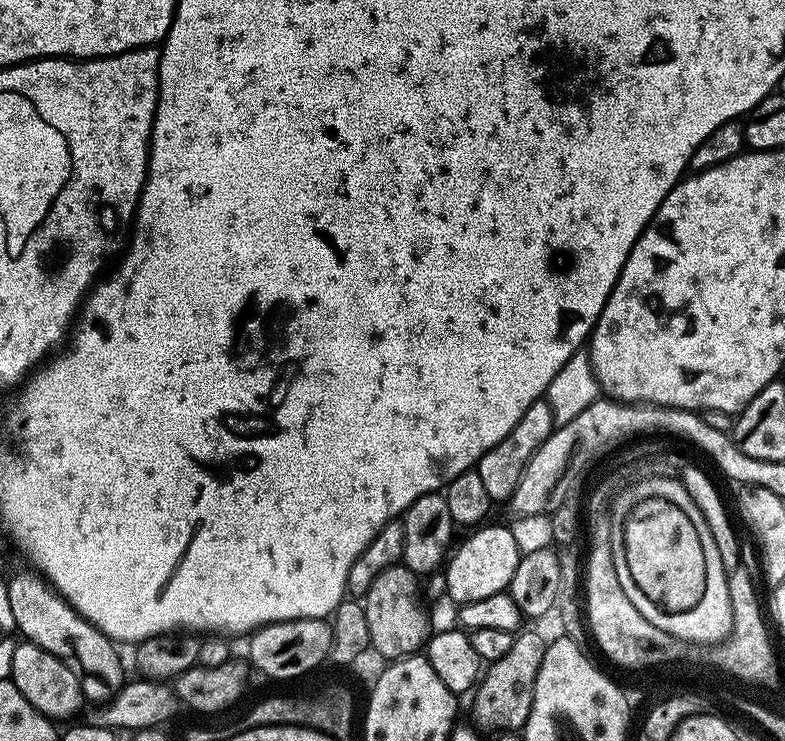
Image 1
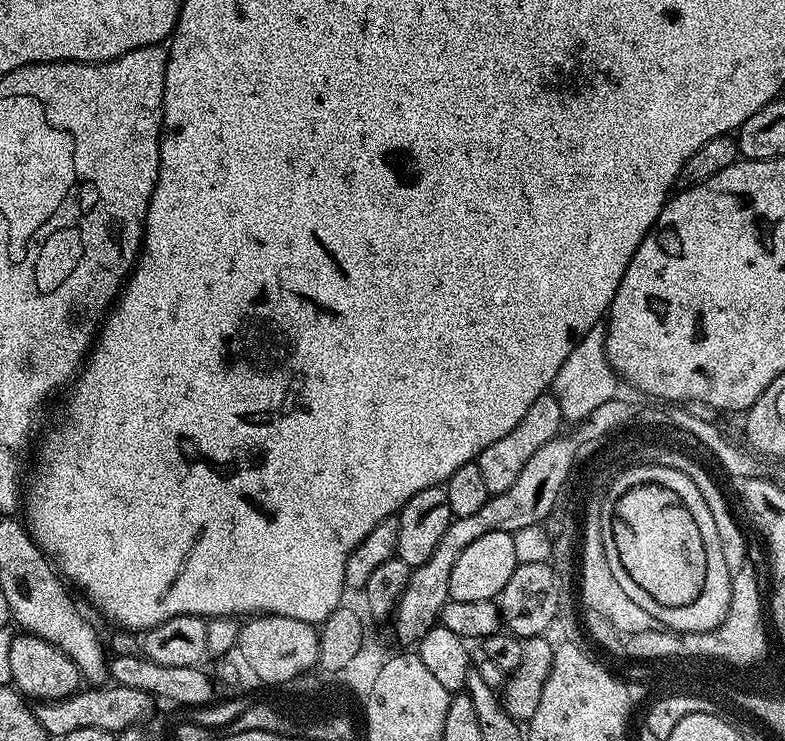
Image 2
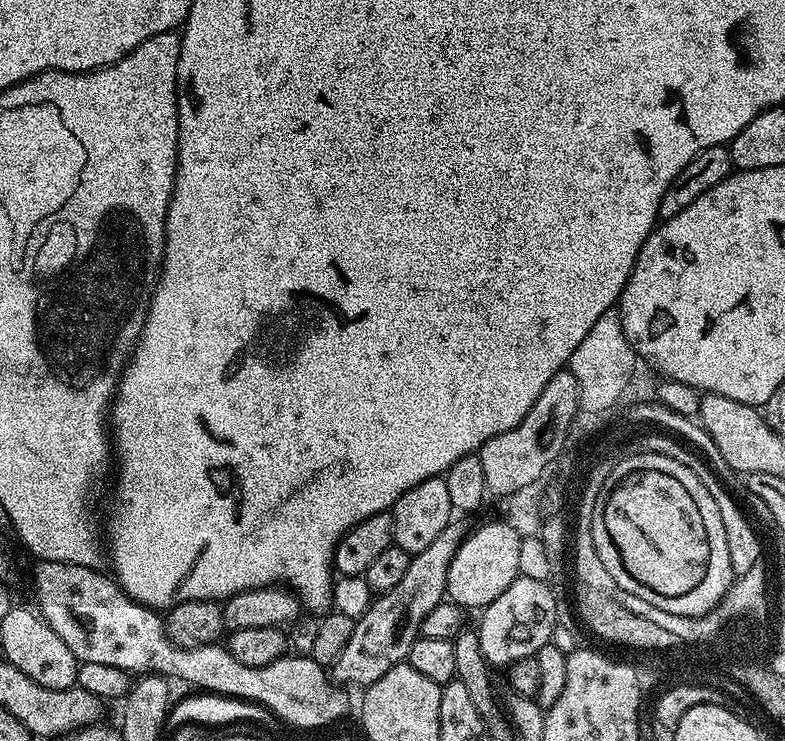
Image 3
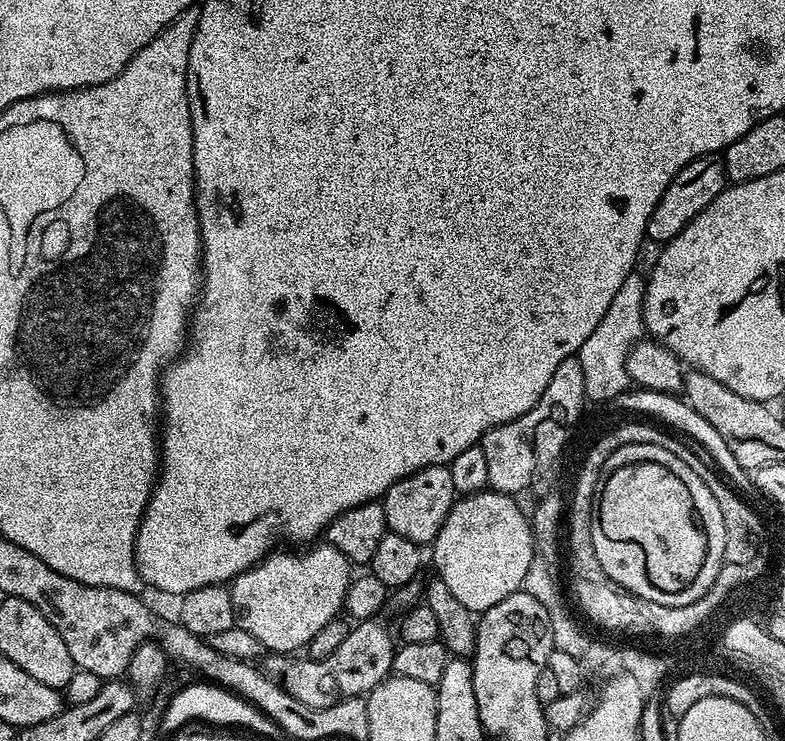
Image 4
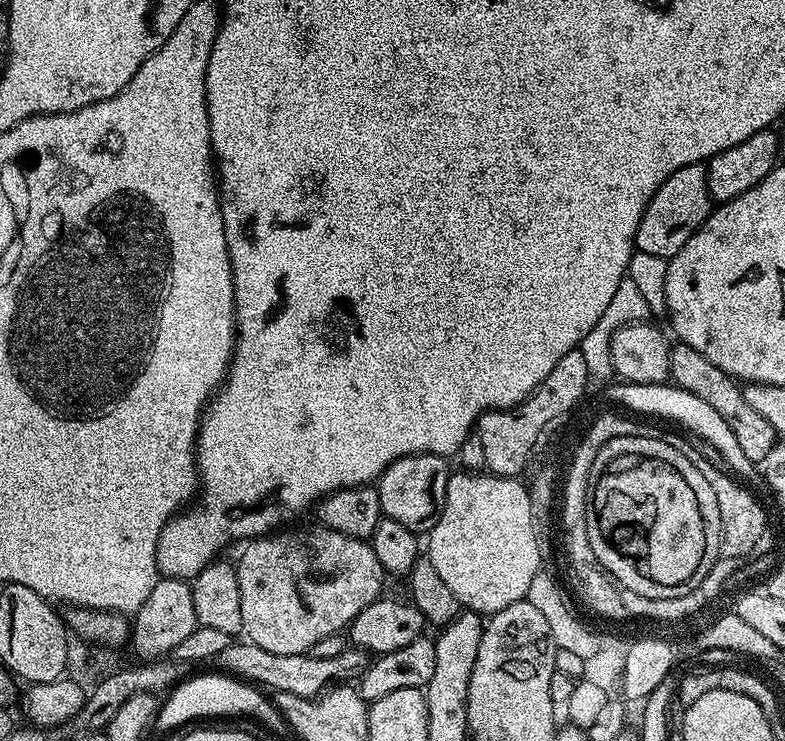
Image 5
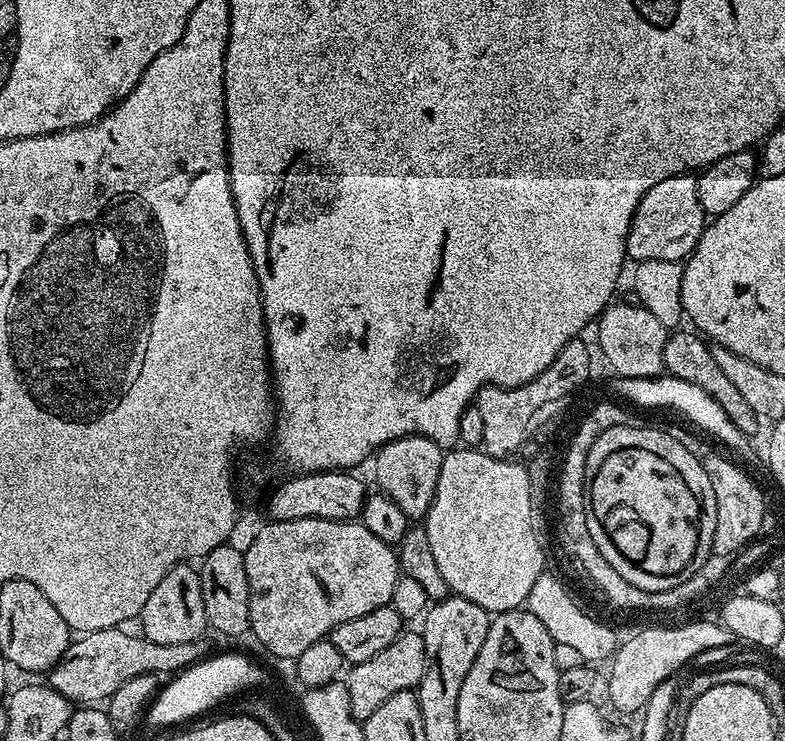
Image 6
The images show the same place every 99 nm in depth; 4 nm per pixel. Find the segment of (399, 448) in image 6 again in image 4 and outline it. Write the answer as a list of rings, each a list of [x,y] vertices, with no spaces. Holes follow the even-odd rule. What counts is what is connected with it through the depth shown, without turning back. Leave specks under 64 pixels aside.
[[[435,464],[418,470],[394,482],[394,486],[390,486],[390,490],[386,490],[382,498],[388,531],[402,534],[402,538],[410,538],[410,542],[421,546],[431,545],[457,499],[458,493],[454,490],[454,482],[450,482],[450,470],[447,466]]]

